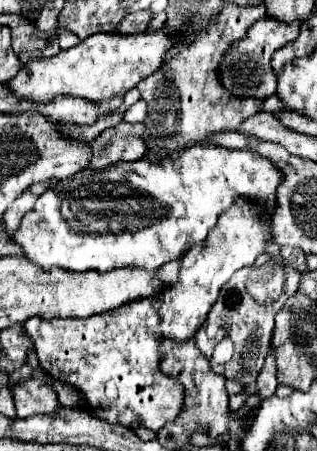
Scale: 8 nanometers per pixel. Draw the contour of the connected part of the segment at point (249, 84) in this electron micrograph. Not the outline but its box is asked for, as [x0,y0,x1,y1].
[221,18,301,98]

